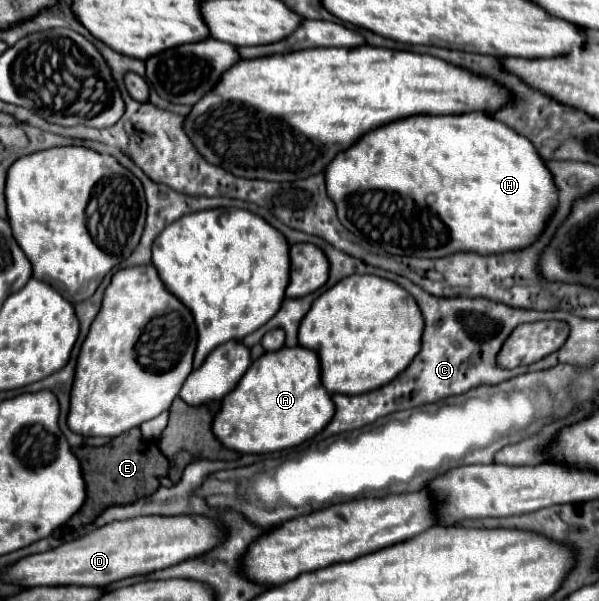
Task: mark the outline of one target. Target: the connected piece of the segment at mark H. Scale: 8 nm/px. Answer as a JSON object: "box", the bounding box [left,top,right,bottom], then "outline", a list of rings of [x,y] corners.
{"box":[325,112,557,258],"outline":[[[481,112],[473,114],[459,114],[459,116],[411,116],[403,118],[391,124],[385,124],[361,138],[357,144],[353,144],[345,154],[339,154],[331,164],[329,170],[325,170],[327,180],[327,192],[333,198],[337,206],[337,214],[341,224],[353,232],[357,238],[367,240],[371,246],[377,246],[389,254],[399,256],[415,256],[415,258],[443,258],[453,252],[475,252],[475,254],[501,254],[501,252],[517,252],[527,246],[531,246],[541,232],[545,230],[545,224],[557,210],[557,186],[553,182],[553,174],[549,172],[545,160],[535,150],[533,142],[525,136],[517,134],[503,122],[485,116]]]}

